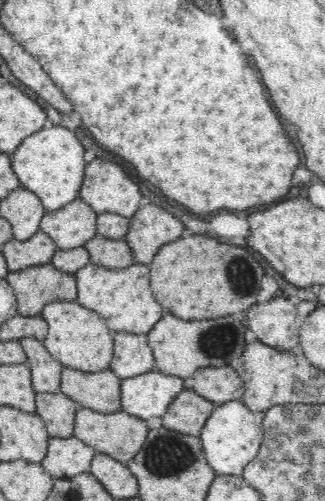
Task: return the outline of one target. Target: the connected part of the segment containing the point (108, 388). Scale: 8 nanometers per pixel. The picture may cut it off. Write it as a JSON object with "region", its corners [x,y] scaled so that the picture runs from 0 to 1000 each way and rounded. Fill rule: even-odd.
{"region":[[[215,733],[191,735],[185,782],[295,822],[351,824],[375,814],[366,798],[372,754],[338,737],[252,743]]]}

